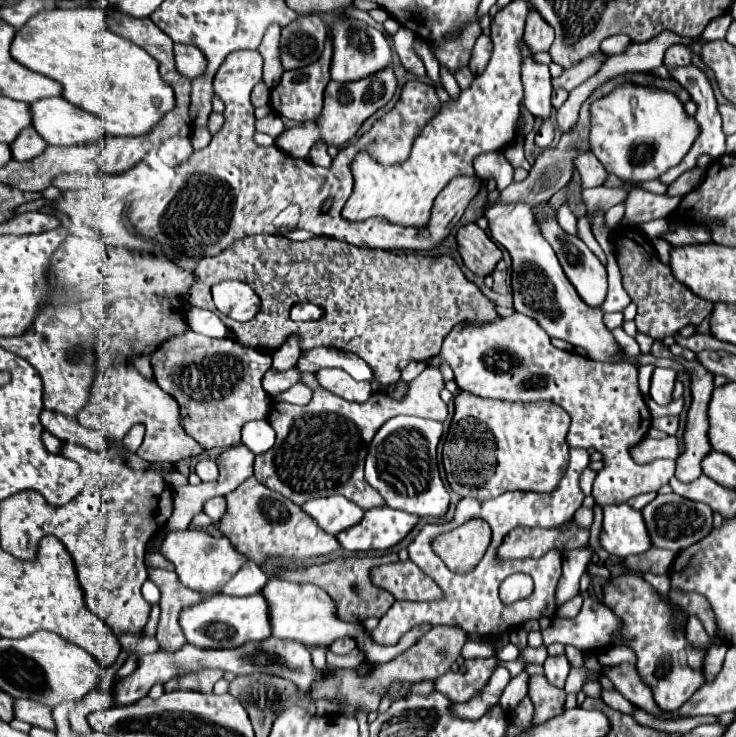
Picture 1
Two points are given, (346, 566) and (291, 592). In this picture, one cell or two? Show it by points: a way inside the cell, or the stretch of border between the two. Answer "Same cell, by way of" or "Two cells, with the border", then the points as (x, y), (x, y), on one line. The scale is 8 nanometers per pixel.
Two cells, with the border (280, 578), (286, 581), (296, 583), (313, 583), (314, 585), (321, 587), (334, 600), (334, 603), (336, 604), (337, 616), (342, 621), (363, 623)

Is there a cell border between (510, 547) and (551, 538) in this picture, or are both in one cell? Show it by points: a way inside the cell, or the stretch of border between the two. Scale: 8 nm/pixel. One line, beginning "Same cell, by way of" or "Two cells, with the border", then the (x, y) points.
Same cell, by way of (531, 543)

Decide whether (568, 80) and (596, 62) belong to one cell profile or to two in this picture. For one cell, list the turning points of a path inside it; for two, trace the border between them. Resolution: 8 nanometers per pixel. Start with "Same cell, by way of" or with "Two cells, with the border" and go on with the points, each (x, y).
Same cell, by way of (582, 72)

